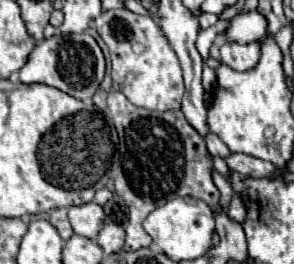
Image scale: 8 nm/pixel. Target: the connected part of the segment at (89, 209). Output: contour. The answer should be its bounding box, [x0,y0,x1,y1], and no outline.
[69,203,103,239]

